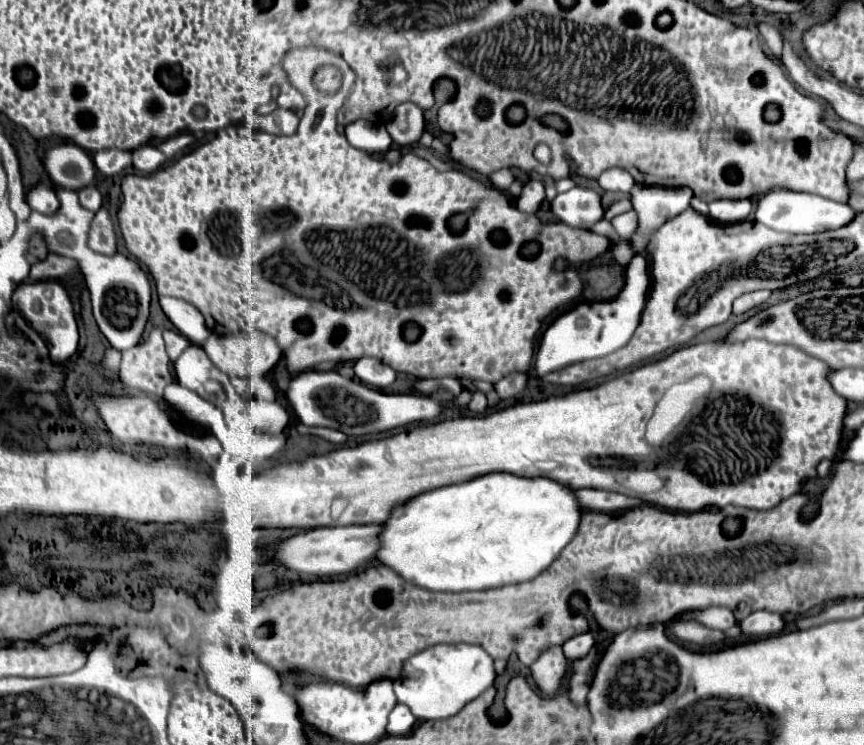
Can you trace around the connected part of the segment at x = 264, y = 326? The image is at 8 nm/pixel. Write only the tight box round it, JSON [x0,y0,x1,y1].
[239,46,609,384]

